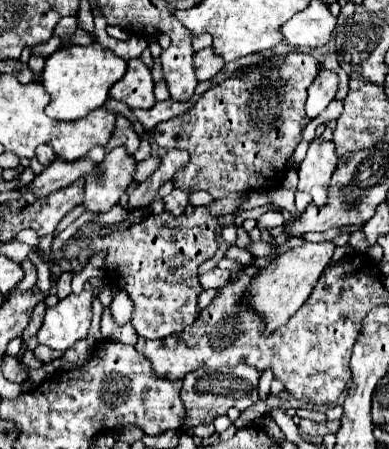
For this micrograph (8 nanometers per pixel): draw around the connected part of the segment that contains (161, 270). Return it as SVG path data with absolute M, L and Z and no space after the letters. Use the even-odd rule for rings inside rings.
M195 207L191 215L149 215L145 221L135 223L125 231L99 235L101 229L107 229L107 225L85 223L79 229L81 237L69 239L63 245L63 257L67 261L79 259L79 253L85 249L91 249L93 255L105 253L105 277L117 289L127 291L135 301L131 323L141 337L163 339L189 327L199 315L197 297L203 291L197 267L219 249L217 237L221 225L217 215L211 213L209 207ZM85 241L89 241L89 245L85 245Z

